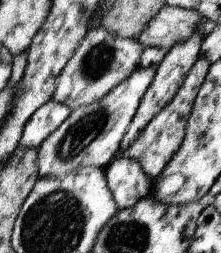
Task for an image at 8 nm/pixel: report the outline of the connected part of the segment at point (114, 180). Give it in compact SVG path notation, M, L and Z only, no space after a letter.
M121 154L104 170L118 208L134 207L135 203L150 196L152 178L144 172L136 160Z

